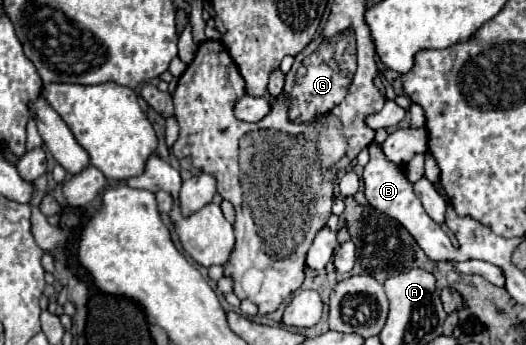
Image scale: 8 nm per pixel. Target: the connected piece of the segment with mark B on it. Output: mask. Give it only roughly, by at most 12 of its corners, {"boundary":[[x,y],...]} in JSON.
{"boundary":[[369,146],[365,198],[399,220],[431,260],[453,244],[425,212],[403,168]]}

